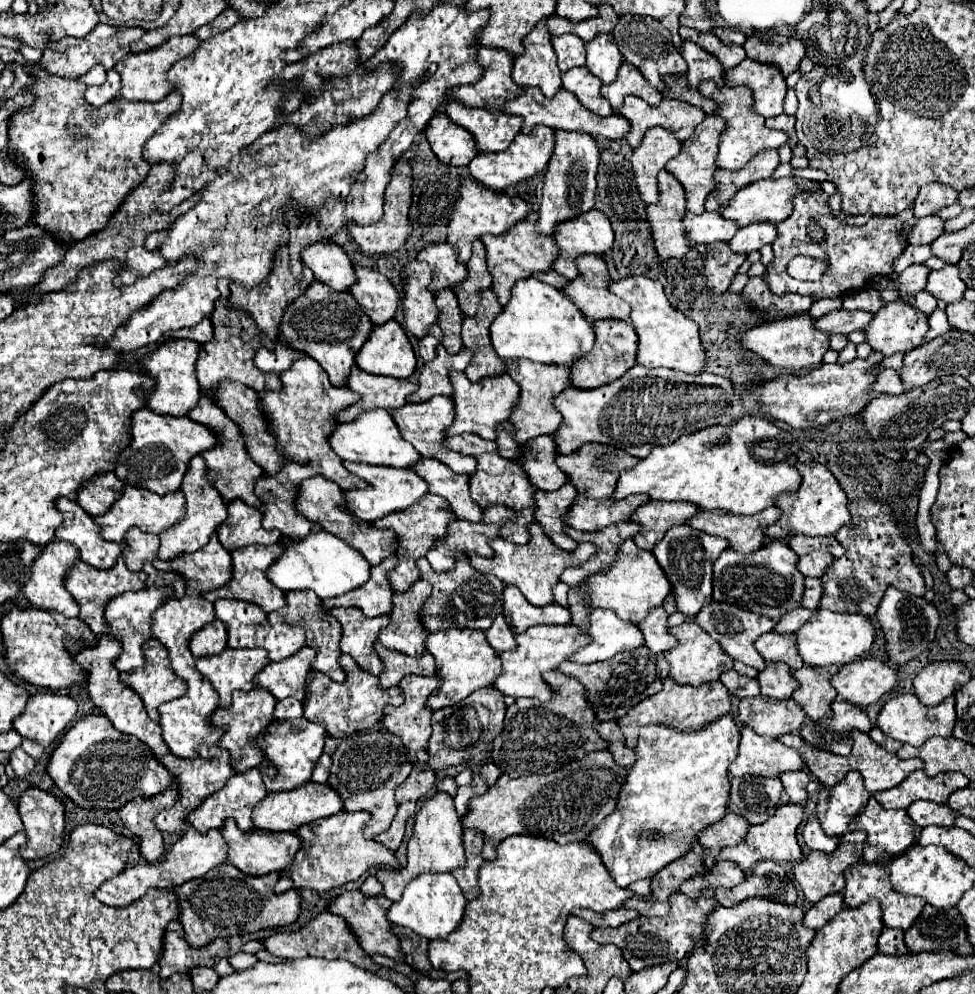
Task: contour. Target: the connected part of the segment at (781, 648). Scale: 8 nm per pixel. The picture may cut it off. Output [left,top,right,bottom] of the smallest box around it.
[755,633,803,669]

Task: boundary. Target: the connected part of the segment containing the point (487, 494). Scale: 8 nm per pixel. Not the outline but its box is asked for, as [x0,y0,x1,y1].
[445,433,537,543]

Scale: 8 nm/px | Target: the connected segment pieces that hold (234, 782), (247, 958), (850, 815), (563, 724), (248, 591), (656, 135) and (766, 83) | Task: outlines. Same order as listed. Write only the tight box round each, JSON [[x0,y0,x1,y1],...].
[[189,765,275,833],[229,953,257,969],[817,771,871,837],[491,669,607,777],[205,543,285,613],[631,127,681,205],[725,59,785,117]]

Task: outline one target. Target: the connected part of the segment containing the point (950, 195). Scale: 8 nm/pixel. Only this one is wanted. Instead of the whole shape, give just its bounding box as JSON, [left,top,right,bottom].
[915,183,959,217]

